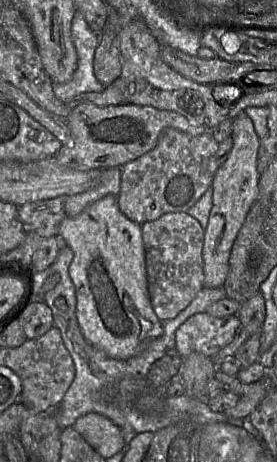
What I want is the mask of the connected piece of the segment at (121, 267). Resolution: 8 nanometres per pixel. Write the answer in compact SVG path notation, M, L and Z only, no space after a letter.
M107 195L74 217L61 222L59 237L73 252L69 276L76 290L76 318L84 338L94 347L114 359L137 355L147 342L162 335L163 322L156 316L151 304L145 263L141 225L128 219L120 210L118 197Z

